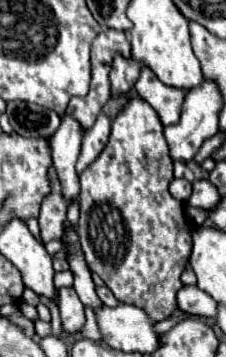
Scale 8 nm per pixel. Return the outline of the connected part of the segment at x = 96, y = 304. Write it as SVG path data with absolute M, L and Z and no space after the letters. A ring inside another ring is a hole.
M67 229L65 239L67 239L67 243L71 245L69 265L71 265L71 271L73 271L73 275L75 275L73 289L77 291L83 307L91 307L91 309L95 311L95 309L103 307L103 303L101 303L101 299L99 299L97 293L95 293L95 285L93 285L93 279L91 279L91 273L89 273L89 269L87 269L87 265L85 265L85 259L83 259L83 255L81 255L79 247L77 247L77 233L71 231L71 229Z

